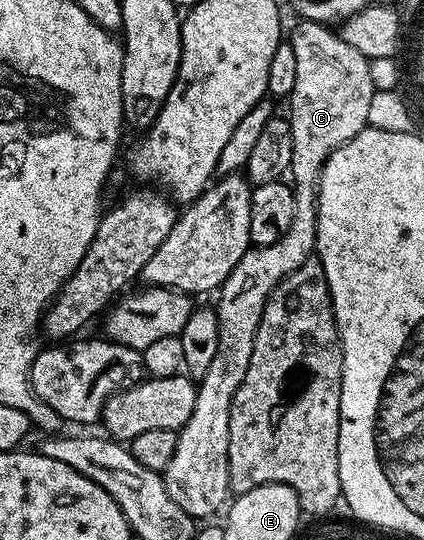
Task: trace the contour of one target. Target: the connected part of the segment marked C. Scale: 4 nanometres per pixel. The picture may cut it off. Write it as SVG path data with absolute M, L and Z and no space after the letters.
M299 21L291 31L289 42L295 58L295 80L289 96L293 137L289 179L295 189L295 216L289 233L285 233L281 241L264 247L252 246L246 251L217 292L217 353L208 371L198 380L197 404L189 421L177 433L177 447L163 472L163 484L169 497L194 519L221 511L228 502L231 493L228 485L229 413L235 390L245 381L249 357L253 357L253 341L267 298L285 276L293 274L306 259L312 258L317 237L319 174L330 155L367 126L369 105L377 90L370 62L328 24Z

